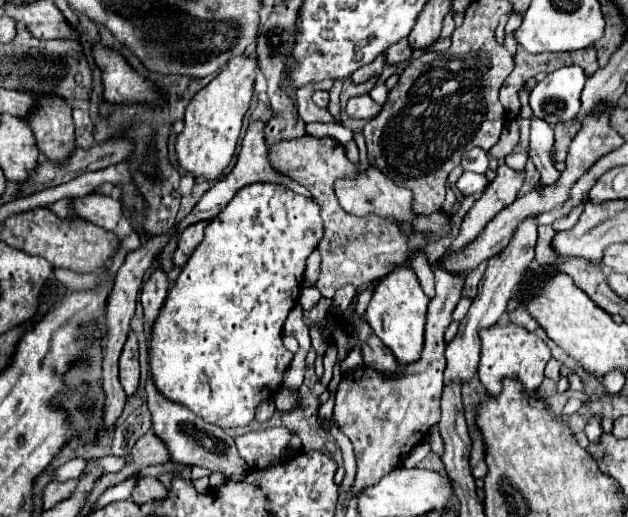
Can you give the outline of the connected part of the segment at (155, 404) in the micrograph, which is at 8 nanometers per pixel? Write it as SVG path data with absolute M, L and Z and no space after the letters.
M150 375L146 379L146 393L148 393L148 407L152 413L152 429L166 443L174 463L200 465L210 471L220 471L226 479L242 479L242 475L246 475L248 465L238 455L234 447L234 439L224 429L206 423L202 417L194 415L190 409L180 407L180 403L174 403L162 397Z

